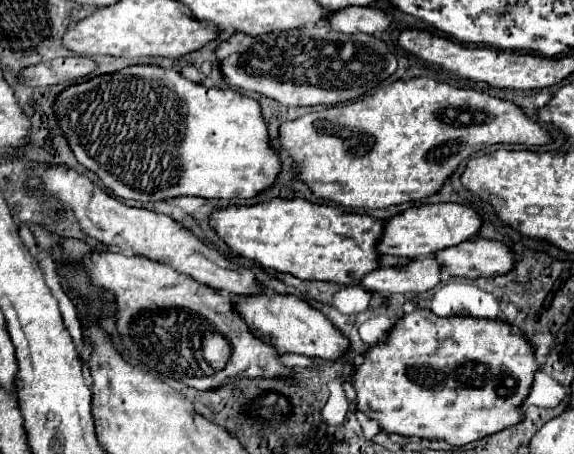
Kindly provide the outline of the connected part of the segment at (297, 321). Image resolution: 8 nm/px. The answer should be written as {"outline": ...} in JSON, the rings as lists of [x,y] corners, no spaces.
{"outline":[[[251,295],[233,297],[235,311],[243,317],[249,329],[267,343],[273,343],[281,353],[297,353],[323,361],[337,361],[349,351],[349,339],[317,309],[295,295]]]}

